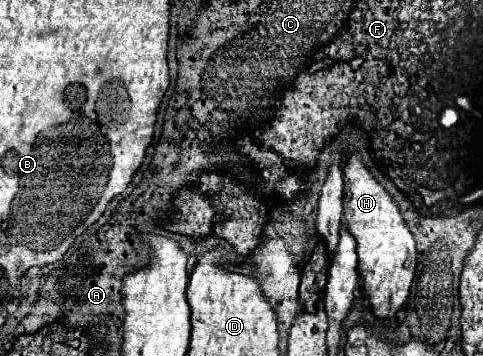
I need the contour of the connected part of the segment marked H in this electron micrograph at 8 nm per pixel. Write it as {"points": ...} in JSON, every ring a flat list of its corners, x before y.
{"points":[[351,153,343,169,347,179,343,193,343,221,349,225,357,241,359,273,371,301,371,309,379,319,391,319,409,295,409,287,417,267,415,239,399,211,393,195,371,175,359,153]]}

